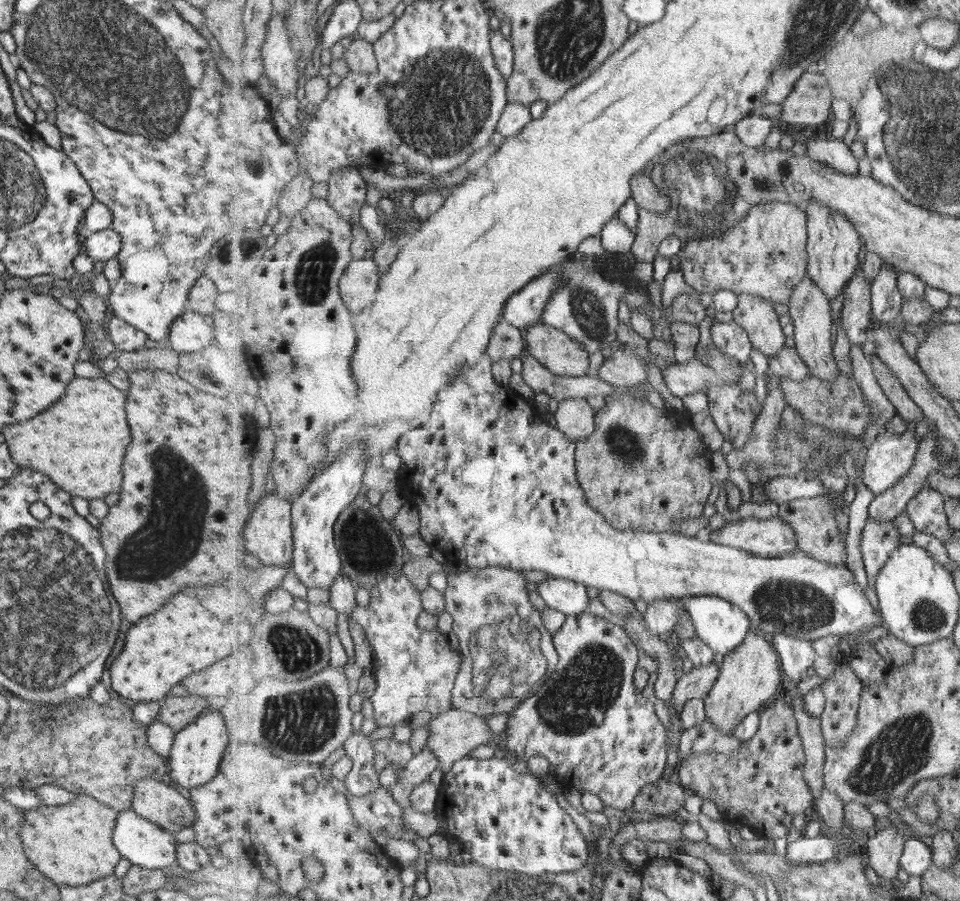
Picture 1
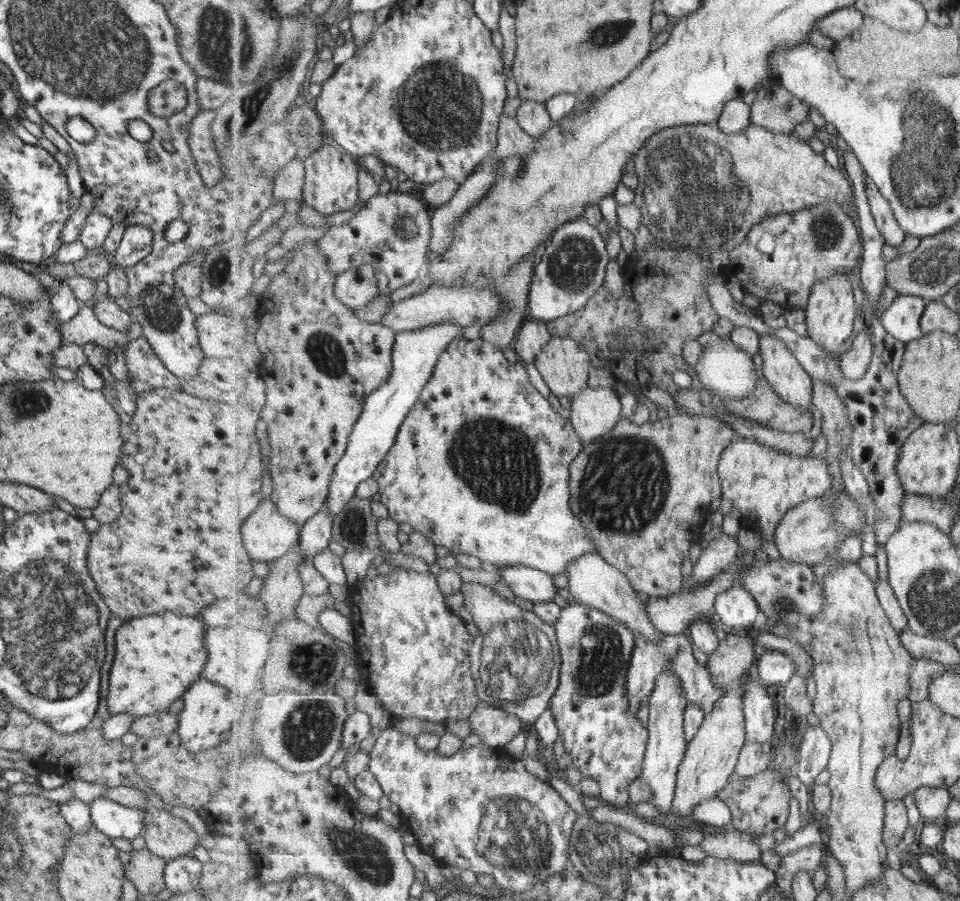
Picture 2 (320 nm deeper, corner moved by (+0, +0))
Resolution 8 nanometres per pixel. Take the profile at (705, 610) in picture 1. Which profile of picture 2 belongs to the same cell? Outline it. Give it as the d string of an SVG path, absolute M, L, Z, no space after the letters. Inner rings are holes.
M741 584L718 594L713 610L727 631L749 629L755 624L759 612L762 610L755 595Z

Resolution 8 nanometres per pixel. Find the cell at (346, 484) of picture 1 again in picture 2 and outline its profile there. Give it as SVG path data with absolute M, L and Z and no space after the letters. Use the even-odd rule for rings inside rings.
M446 322L396 333L392 375L387 383L383 383L366 399L363 413L350 436L346 454L335 469L325 504L333 518L337 518L347 504L354 503L358 486L373 477L379 464L390 454L407 416L414 410L423 389L434 376L439 359L454 340L461 338L457 336L463 332L463 327L459 323Z

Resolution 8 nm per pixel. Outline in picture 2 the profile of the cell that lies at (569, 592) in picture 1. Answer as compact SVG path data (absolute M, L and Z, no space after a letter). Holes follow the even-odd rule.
M511 565L499 568L501 582L510 587L517 596L536 602L553 601L558 587L552 574L523 565Z

